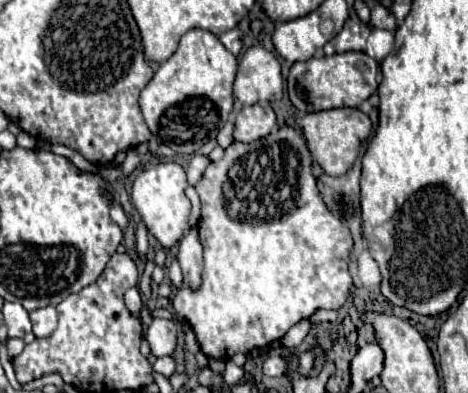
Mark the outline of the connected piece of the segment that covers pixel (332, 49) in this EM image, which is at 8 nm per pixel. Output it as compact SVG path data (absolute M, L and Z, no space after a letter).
M349 18L349 20L345 22L343 30L341 30L337 36L333 36L333 38L323 46L323 52L325 52L327 56L351 52L351 50L363 52L369 32L371 32L371 30L369 30L361 20L351 20L351 18Z

